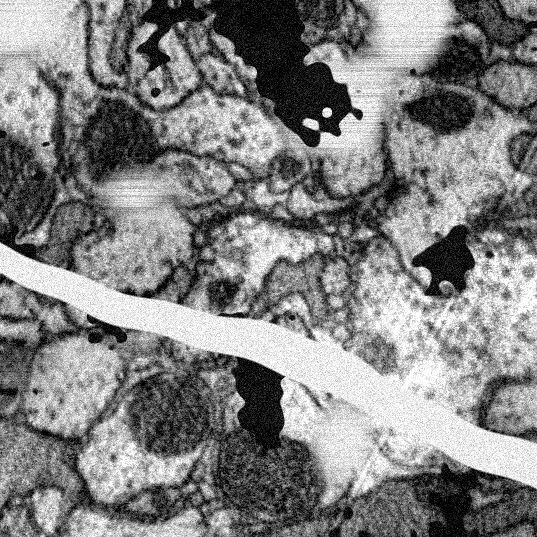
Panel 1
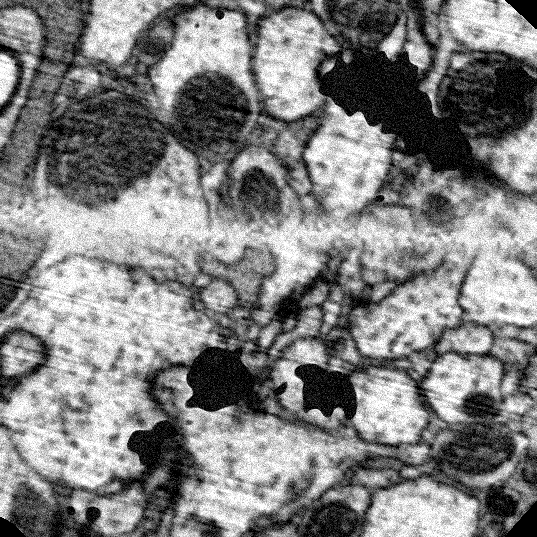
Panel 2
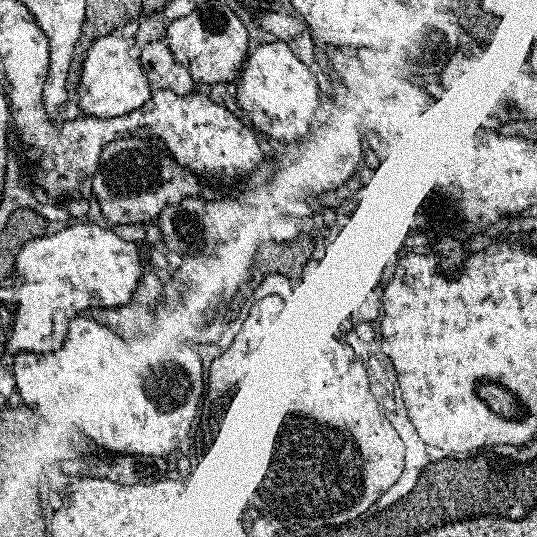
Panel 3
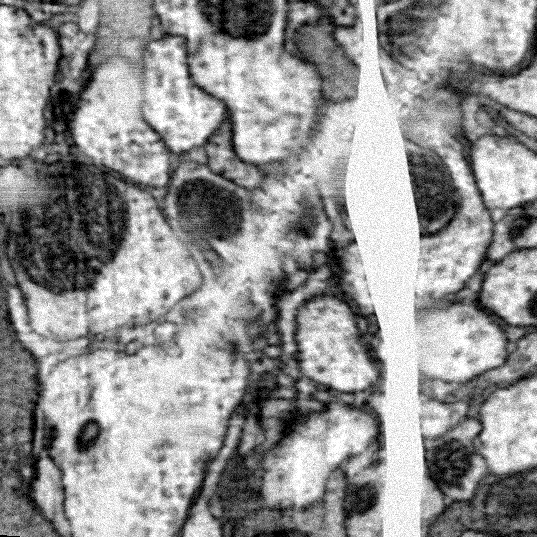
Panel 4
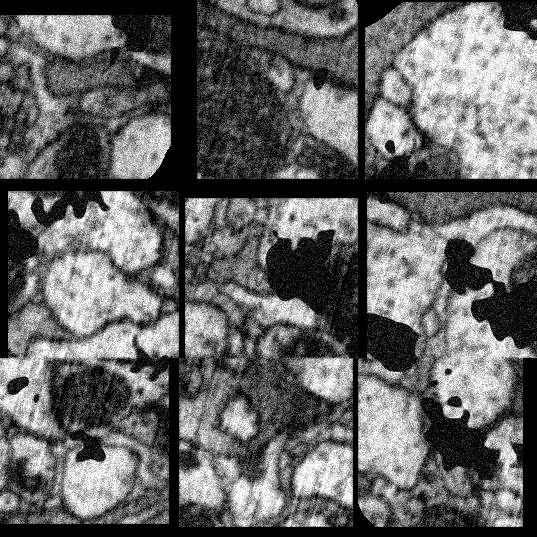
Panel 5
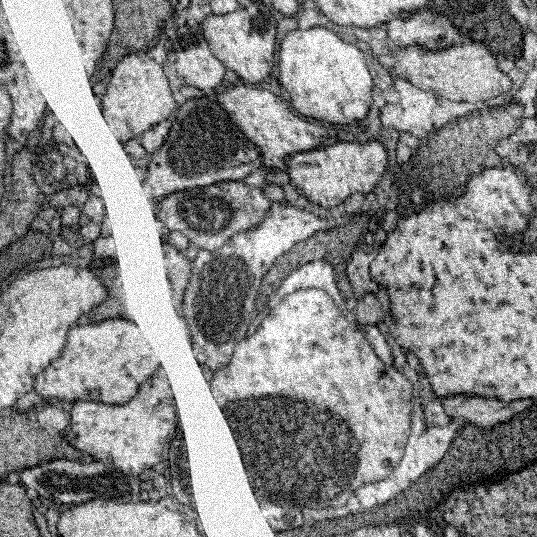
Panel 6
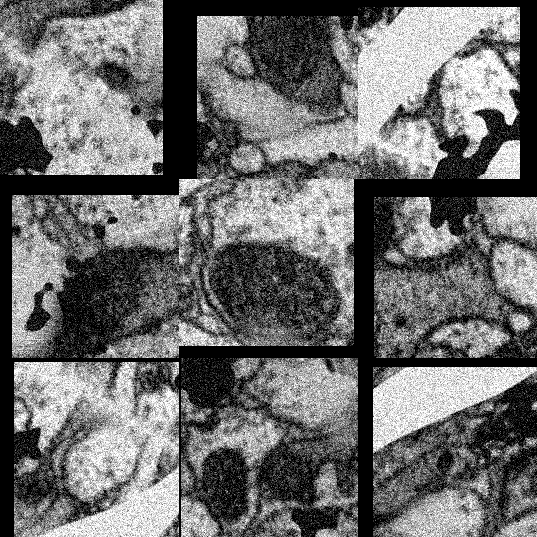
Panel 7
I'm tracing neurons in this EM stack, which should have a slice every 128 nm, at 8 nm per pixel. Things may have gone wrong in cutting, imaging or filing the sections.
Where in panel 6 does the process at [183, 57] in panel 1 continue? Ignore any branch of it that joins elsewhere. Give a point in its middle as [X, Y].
[139, 95]

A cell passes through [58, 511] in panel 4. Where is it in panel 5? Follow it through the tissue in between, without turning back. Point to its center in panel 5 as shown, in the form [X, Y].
[390, 214]

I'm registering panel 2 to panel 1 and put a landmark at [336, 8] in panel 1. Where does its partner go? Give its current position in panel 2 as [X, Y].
[430, 465]

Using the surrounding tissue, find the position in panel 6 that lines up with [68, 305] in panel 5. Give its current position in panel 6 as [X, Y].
[110, 346]

